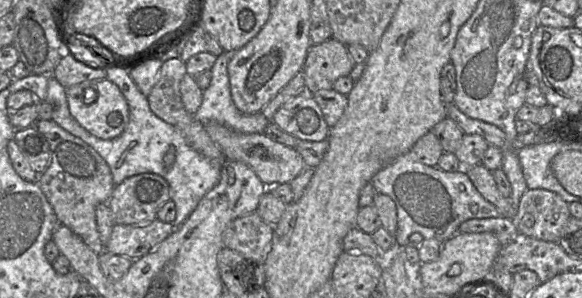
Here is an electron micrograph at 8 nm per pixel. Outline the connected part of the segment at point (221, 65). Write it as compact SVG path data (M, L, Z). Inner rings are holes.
M223 50L217 56L210 70L210 84L202 92L202 103L194 117L202 124L217 122L239 133L262 134L269 123L262 112L244 114L232 100L227 67L234 53Z

